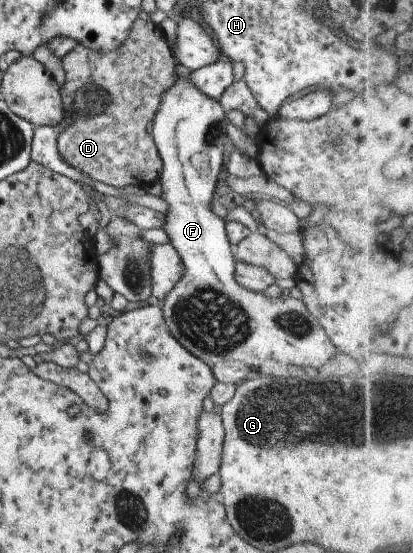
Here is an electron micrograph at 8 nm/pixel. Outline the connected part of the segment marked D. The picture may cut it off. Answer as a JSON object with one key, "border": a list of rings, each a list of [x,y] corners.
{"border":[[[137,19],[131,24],[127,40],[119,48],[111,52],[93,52],[82,44],[75,43],[60,62],[65,80],[58,91],[66,114],[60,123],[63,132],[59,132],[57,136],[59,156],[73,168],[107,186],[125,188],[135,184],[147,191],[151,184],[158,182],[162,163],[156,154],[151,135],[147,132],[147,124],[152,122],[161,94],[171,88],[171,84],[175,84],[179,69],[159,25]]]}

